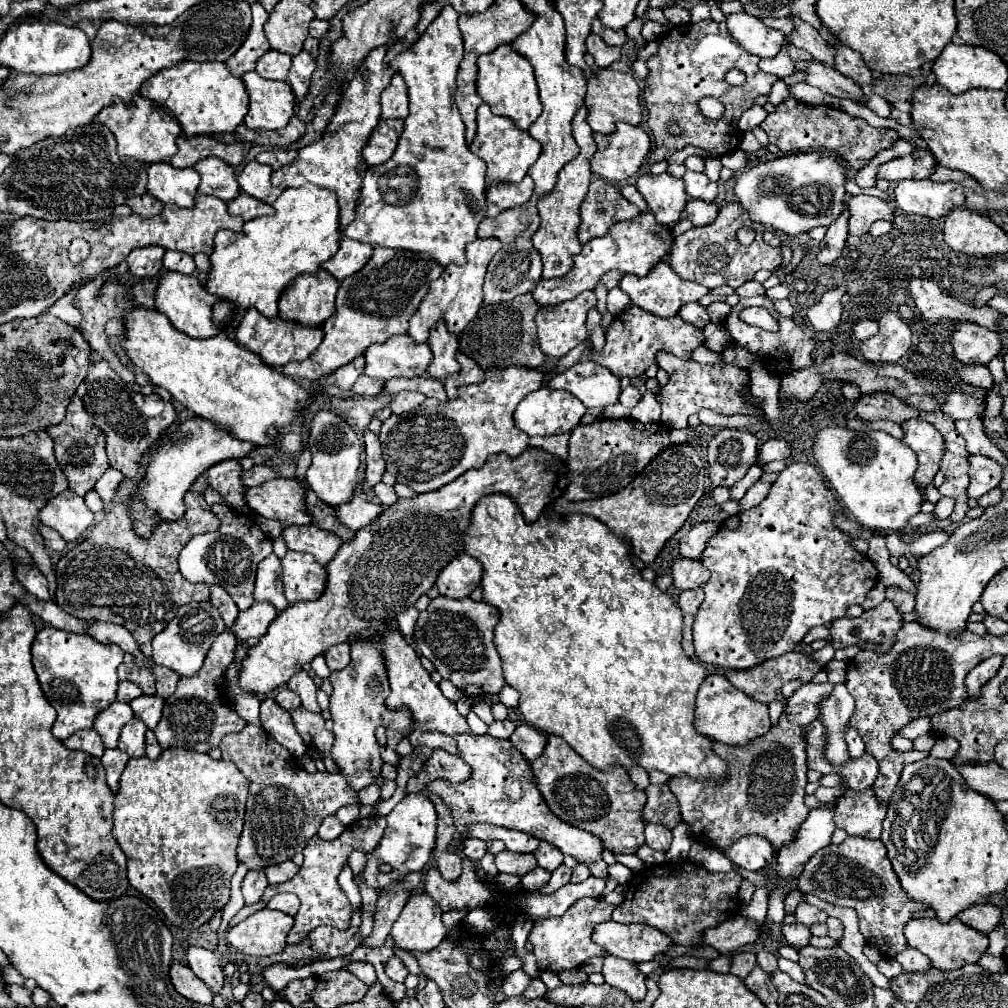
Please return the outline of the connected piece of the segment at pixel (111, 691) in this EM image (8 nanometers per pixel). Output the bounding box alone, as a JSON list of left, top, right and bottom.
[32,627,124,741]

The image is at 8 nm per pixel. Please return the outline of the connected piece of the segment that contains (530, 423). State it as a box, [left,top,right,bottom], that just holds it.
[514,387,586,435]

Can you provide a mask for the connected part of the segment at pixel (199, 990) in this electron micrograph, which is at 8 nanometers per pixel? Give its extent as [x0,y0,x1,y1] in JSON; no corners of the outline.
[170,963,212,1003]

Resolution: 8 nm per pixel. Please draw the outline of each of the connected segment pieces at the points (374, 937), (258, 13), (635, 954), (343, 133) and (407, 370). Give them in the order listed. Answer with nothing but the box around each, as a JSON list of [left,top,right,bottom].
[[362,873,422,947],[226,3,270,77],[592,921,670,961],[280,45,396,231],[364,335,432,379]]

